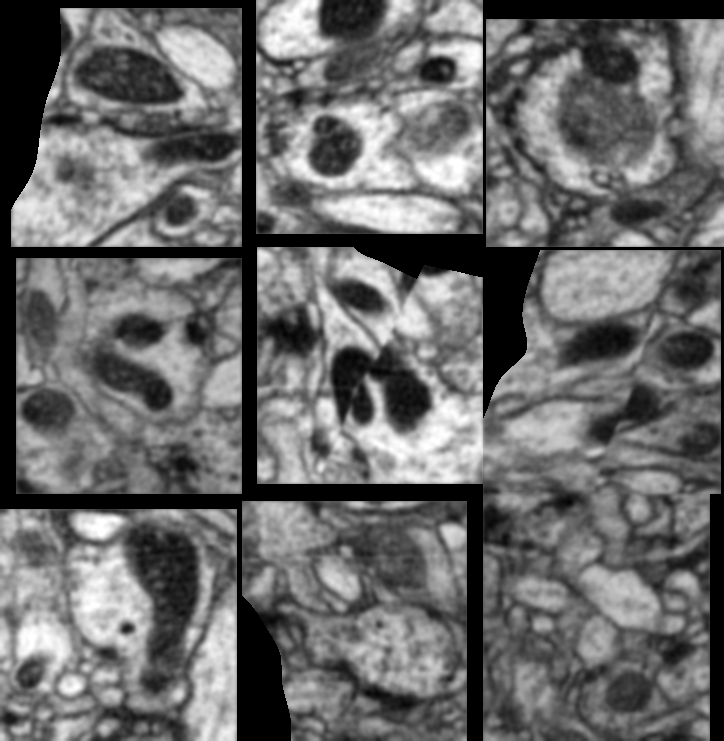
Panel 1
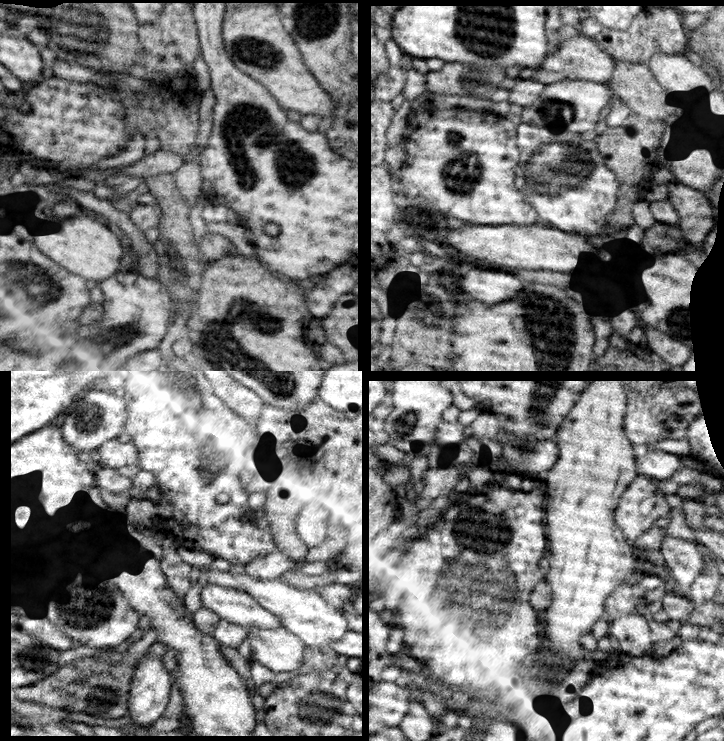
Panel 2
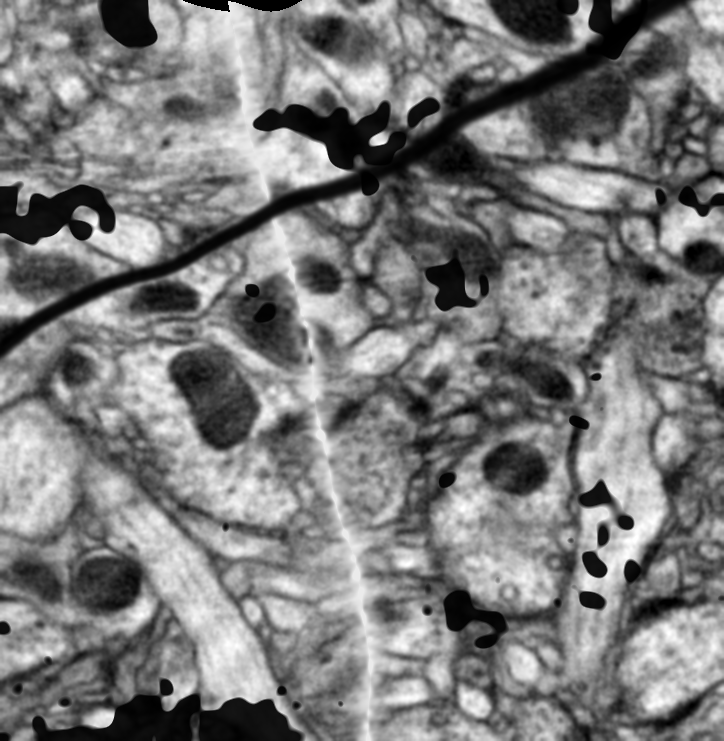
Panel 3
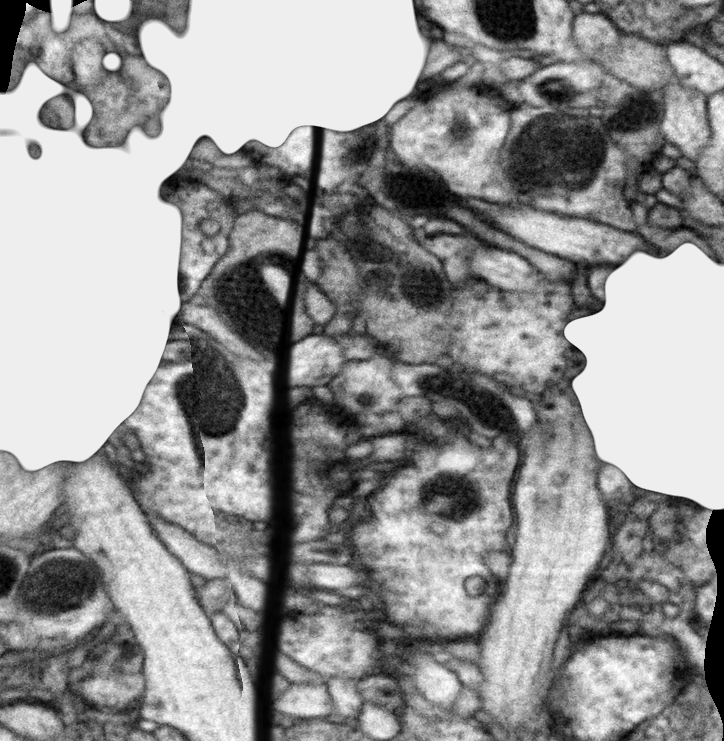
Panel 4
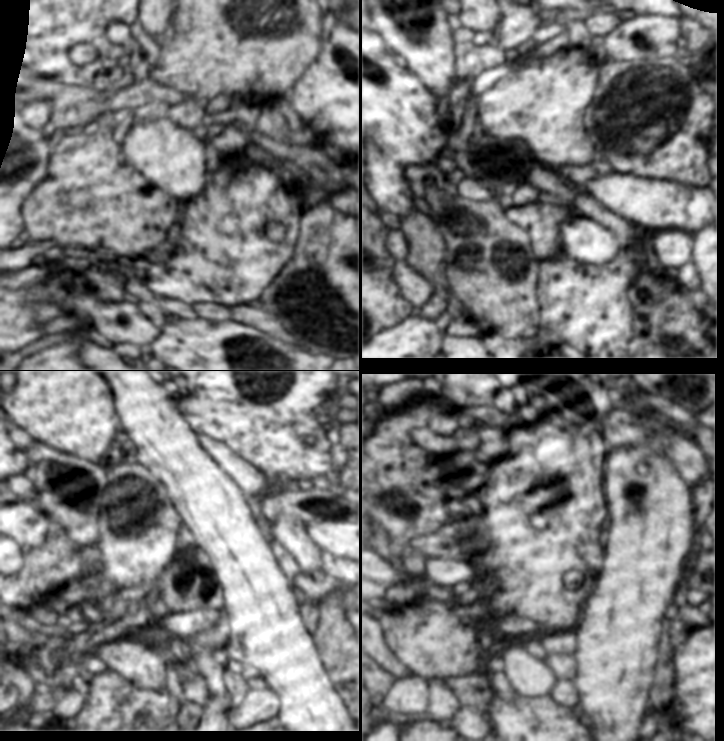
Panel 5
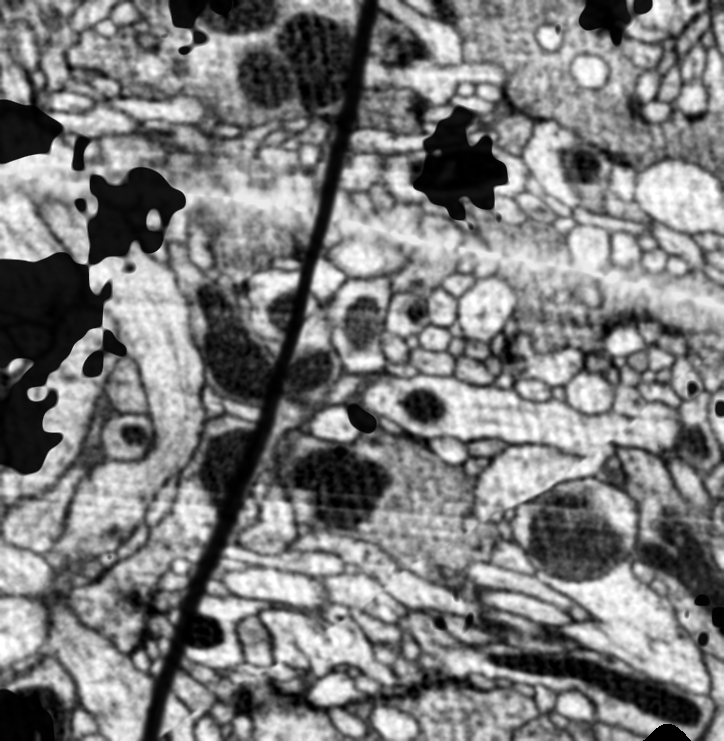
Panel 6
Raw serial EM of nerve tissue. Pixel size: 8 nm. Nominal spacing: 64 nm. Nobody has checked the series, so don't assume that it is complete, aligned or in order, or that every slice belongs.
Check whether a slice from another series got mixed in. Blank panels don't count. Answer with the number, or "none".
6

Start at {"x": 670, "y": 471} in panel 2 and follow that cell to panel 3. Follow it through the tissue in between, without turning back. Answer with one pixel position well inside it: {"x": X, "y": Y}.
{"x": 675, "y": 398}

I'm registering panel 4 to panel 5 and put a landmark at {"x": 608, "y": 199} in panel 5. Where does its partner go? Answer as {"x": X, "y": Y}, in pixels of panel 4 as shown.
{"x": 531, "y": 237}

